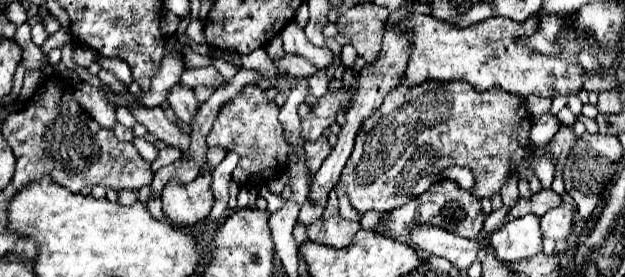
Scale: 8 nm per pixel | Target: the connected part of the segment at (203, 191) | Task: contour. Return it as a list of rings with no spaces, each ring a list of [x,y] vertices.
[[[199,174],[189,184],[169,182],[163,192],[163,214],[175,226],[193,226],[205,220],[213,208],[211,174]]]

